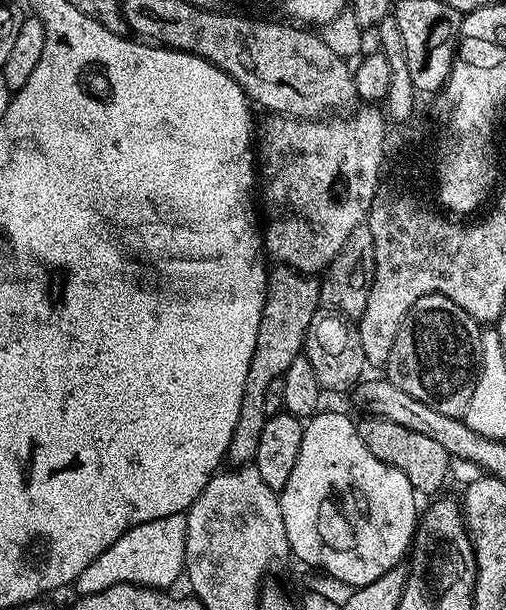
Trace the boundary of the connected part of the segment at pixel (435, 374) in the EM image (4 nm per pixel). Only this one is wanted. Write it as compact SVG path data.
M424 294L400 322L386 367L388 381L398 384L402 392L410 392L414 400L430 404L437 412L463 418L480 367L480 330L481 323L462 312L454 300L441 294Z

